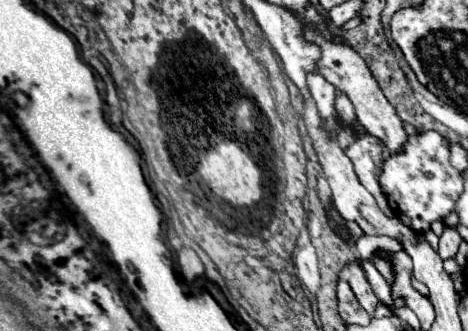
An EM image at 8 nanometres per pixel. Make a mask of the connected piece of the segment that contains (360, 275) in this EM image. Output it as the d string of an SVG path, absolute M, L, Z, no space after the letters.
M358 259L358 261L352 261L352 263L348 263L346 267L348 267L348 271L350 271L348 283L350 283L350 287L352 287L354 295L356 295L356 299L358 299L360 305L372 315L374 309L376 309L376 305L378 305L378 299L376 299L376 295L374 295L370 283L368 283L368 279L366 279L362 261L360 261L360 259Z

